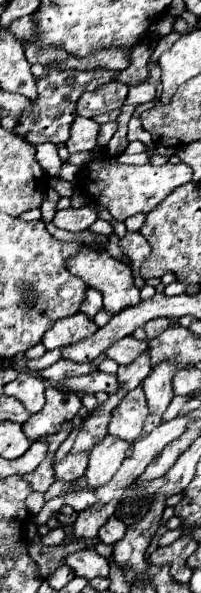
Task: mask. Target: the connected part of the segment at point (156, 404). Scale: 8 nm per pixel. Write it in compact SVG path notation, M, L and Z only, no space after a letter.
M160 362L152 368L152 372L146 376L146 380L142 382L142 388L146 392L146 402L150 408L148 414L148 422L144 424L144 434L152 432L152 426L158 426L162 420L164 410L168 408L170 400L174 398L174 390L172 390L172 378L178 370L178 364L174 362Z

